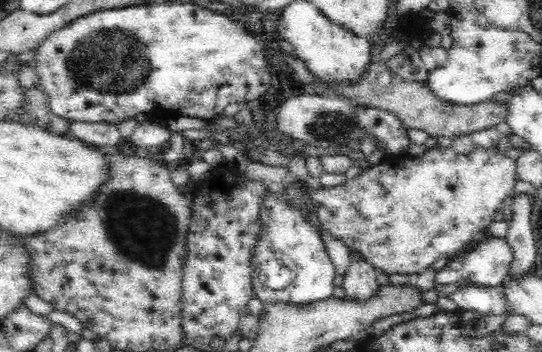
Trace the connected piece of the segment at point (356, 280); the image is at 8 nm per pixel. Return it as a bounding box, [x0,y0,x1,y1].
[342,254,380,302]

